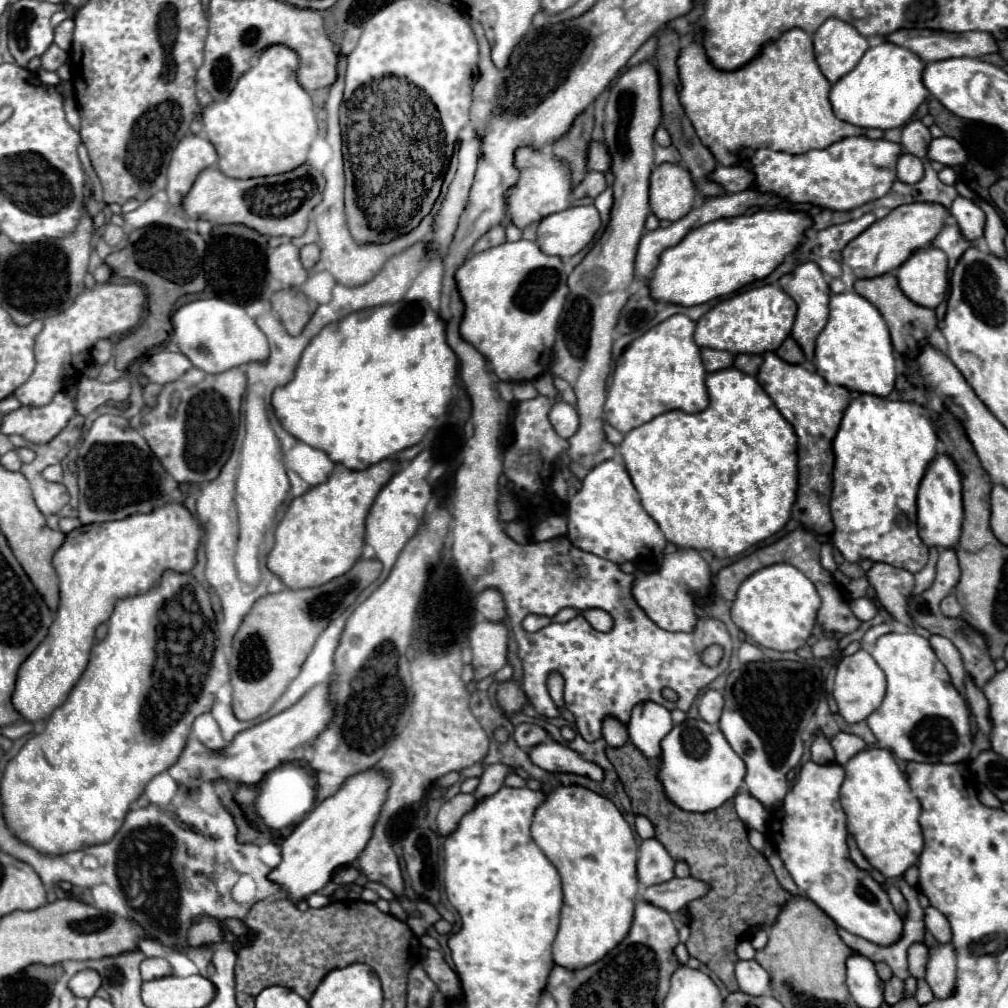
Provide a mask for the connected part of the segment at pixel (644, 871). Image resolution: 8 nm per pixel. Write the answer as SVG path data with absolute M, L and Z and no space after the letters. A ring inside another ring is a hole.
M646 839L642 841L638 853L638 865L636 865L638 883L642 883L644 887L666 883L674 877L674 865L676 861L668 855L668 851L660 841Z

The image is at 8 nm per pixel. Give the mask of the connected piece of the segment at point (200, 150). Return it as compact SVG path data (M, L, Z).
M176 145L172 161L168 165L166 193L170 203L180 209L182 197L192 187L198 173L206 167L216 165L218 155L214 145Z

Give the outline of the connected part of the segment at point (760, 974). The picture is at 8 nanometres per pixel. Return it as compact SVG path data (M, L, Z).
M754 959L736 961L734 971L736 971L736 981L742 993L764 995L770 991L770 977Z

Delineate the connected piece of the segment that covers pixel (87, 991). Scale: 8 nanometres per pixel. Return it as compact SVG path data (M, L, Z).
M84 969L80 973L76 973L74 977L70 977L68 987L78 995L78 997L94 997L94 993L100 987L100 975L94 969Z

